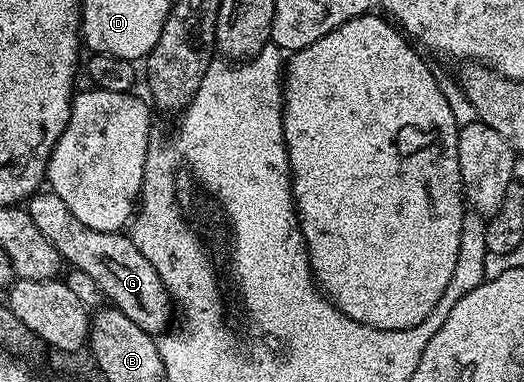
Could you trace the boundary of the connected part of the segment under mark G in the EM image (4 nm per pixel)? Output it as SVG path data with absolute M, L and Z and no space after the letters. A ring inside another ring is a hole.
M52 191L34 193L27 202L27 208L31 219L35 221L35 227L39 227L51 247L59 251L62 262L91 275L99 285L104 300L112 308L123 311L131 323L139 323L143 331L154 335L160 334L170 324L169 316L175 313L174 302L155 267L151 267L139 247L135 247L132 236L124 232L108 233L86 227L84 223L79 223L79 219L75 219L75 215L71 215L71 211L67 211L67 203L63 203L63 199L59 199L59 195Z

